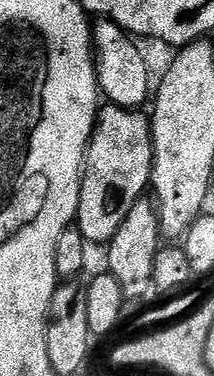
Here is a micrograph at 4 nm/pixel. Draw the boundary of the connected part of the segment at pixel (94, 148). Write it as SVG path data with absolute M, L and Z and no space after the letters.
M105 105L99 111L92 141L88 143L84 182L80 186L75 225L82 232L84 241L111 243L118 228L122 228L122 220L130 216L130 208L145 197L151 180L152 124L149 115L140 110Z

